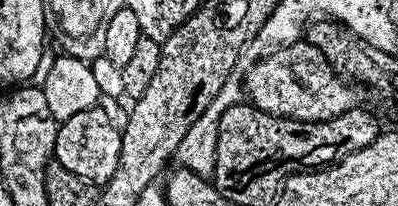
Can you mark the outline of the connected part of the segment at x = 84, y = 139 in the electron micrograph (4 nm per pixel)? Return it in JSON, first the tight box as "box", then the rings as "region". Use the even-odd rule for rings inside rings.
{"box":[53,105,122,188],"region":[[[101,105],[88,108],[84,112],[76,112],[76,116],[68,116],[68,120],[60,123],[56,132],[53,161],[58,162],[68,172],[80,176],[85,182],[101,188],[116,172],[122,162],[120,160],[120,144],[122,131],[119,123],[110,119],[110,114],[102,110]]]}

